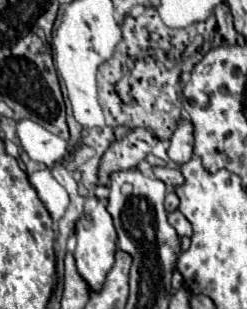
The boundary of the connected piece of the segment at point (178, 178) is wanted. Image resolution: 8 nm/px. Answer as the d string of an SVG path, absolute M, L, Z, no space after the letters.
M157 166L155 168L155 178L163 180L167 184L167 188L175 188L175 186L183 184L183 176L181 176L181 172L177 168L171 170L167 166Z

